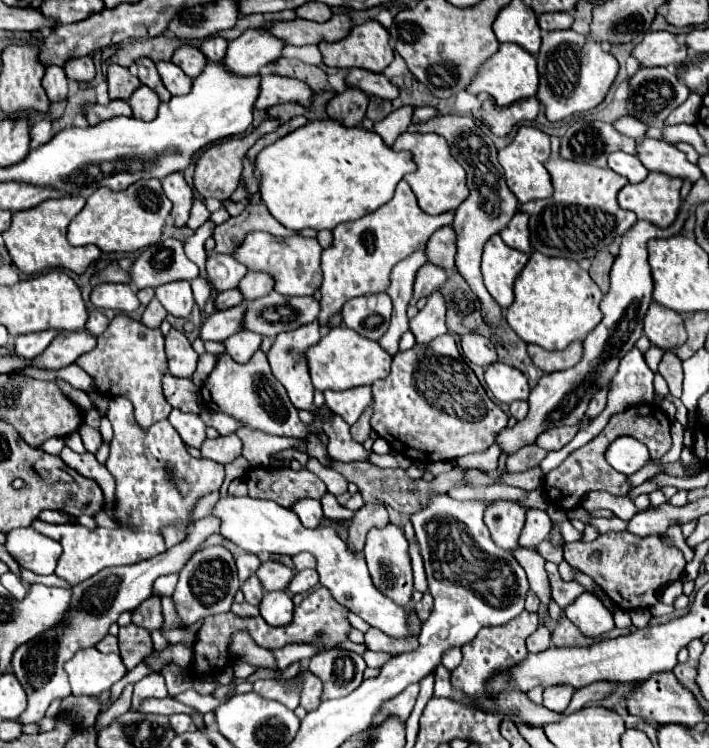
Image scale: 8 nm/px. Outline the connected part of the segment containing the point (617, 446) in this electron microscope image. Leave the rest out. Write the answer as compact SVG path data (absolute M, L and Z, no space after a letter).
M625 435L609 445L609 451L605 453L605 457L615 471L631 475L645 465L645 461L649 459L649 451L641 441Z

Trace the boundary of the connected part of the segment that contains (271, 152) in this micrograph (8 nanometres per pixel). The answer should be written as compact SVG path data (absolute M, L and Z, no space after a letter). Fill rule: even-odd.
M311 121L301 129L281 137L273 145L265 147L257 157L257 175L261 177L261 201L269 207L271 215L283 223L287 229L299 231L311 227L315 231L335 229L339 223L355 221L383 203L387 203L395 185L403 179L403 175L415 169L413 155L409 151L395 151L389 147L375 131L367 131L363 127L345 127L339 121Z

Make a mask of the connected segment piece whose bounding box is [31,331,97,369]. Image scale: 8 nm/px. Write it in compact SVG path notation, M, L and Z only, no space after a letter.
M85 331L77 333L59 333L53 339L53 345L41 353L41 357L33 359L31 367L37 369L61 369L71 365L79 355L95 349L97 337L89 337Z

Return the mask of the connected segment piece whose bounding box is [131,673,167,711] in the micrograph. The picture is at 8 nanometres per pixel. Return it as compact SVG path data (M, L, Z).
M151 673L147 677L143 677L141 681L135 683L135 691L133 691L133 711L139 707L139 703L147 697L167 697L167 687L165 687L165 679L161 673Z

